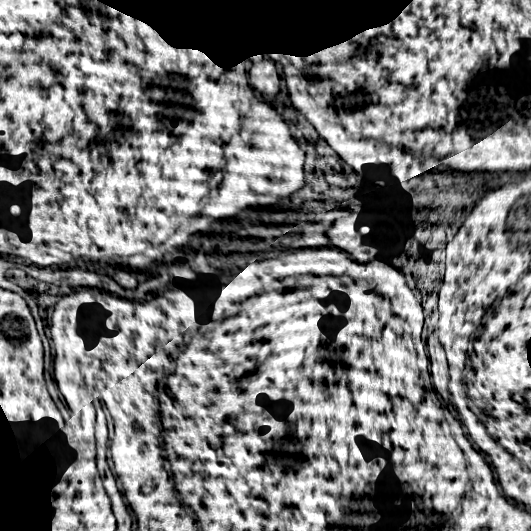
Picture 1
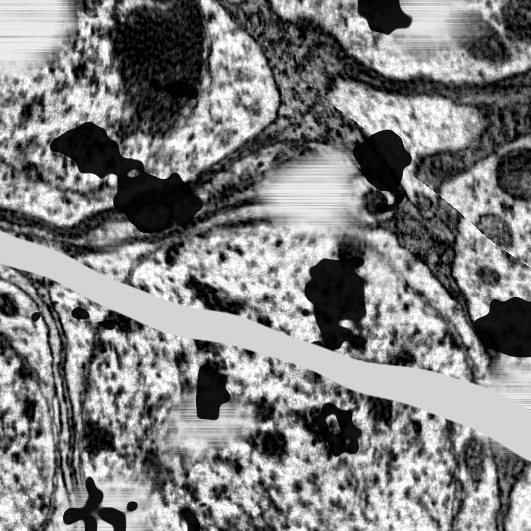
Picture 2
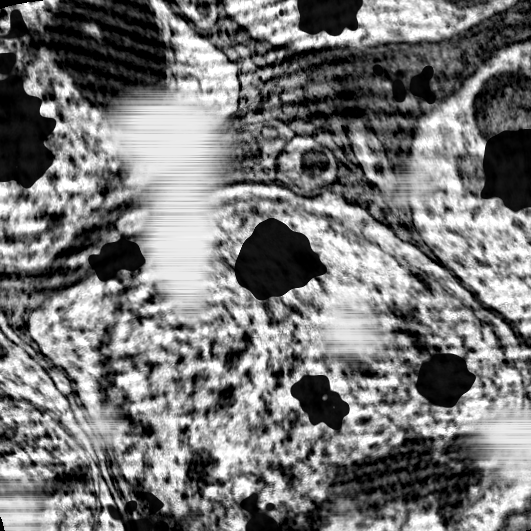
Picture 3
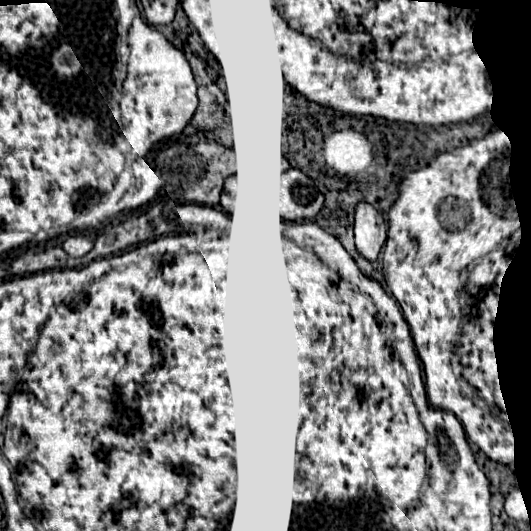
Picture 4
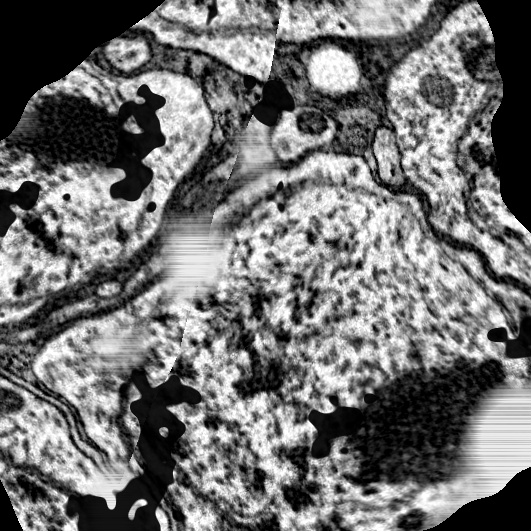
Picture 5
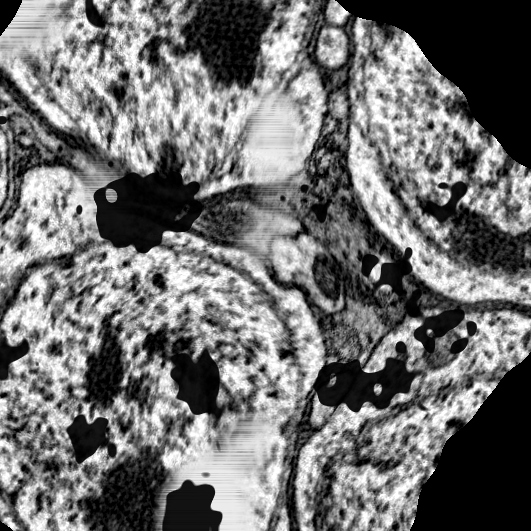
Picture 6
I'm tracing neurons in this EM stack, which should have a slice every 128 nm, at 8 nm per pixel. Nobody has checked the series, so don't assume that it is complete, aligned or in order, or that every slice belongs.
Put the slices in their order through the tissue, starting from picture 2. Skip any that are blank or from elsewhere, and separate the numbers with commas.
2, 3, 4, 5, 6, 1

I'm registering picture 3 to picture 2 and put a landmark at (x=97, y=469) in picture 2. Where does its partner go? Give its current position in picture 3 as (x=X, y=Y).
(x=134, y=474)

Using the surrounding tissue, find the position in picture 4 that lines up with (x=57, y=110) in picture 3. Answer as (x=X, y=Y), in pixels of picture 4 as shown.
(x=23, y=130)

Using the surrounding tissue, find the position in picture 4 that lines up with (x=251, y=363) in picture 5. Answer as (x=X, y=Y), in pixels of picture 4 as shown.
(x=133, y=403)

